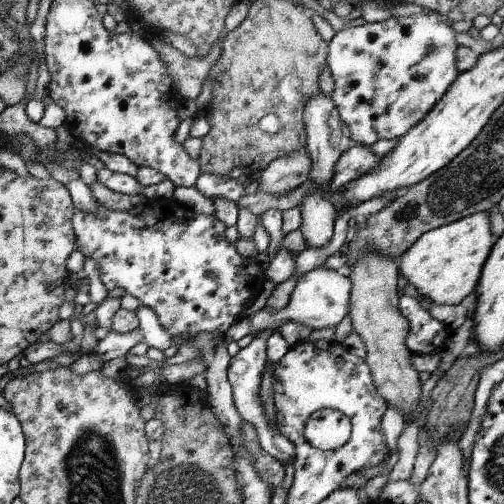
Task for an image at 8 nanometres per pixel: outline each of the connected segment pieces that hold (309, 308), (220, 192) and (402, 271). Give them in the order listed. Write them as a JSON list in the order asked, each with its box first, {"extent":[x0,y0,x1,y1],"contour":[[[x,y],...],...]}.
[{"extent":[248,263,350,332],"contour":[[[322,263],[297,278],[295,288],[291,290],[289,302],[287,302],[285,308],[277,310],[274,314],[269,314],[263,307],[255,314],[248,314],[251,331],[259,332],[259,330],[267,330],[267,328],[277,329],[286,322],[298,323],[309,327],[311,330],[320,330],[331,326],[335,328],[348,314],[349,295],[350,278],[347,273],[325,268],[324,263]]]},{"extent":[193,173,247,203],"contour":[[[199,173],[193,186],[202,196],[211,201],[213,198],[221,198],[221,200],[235,203],[247,194],[246,186],[241,184],[239,180],[229,178],[228,175],[217,176],[216,174]]]},{"extent":[397,211,493,305],"contour":[[[487,211],[470,214],[455,222],[424,232],[399,256],[397,260],[398,273],[406,280],[407,284],[415,288],[417,294],[423,299],[422,304],[424,301],[434,305],[460,304],[463,298],[475,289],[475,284],[477,284],[479,274],[481,274],[481,266],[483,266],[485,258],[489,256],[493,244],[493,234],[489,230]]]}]

